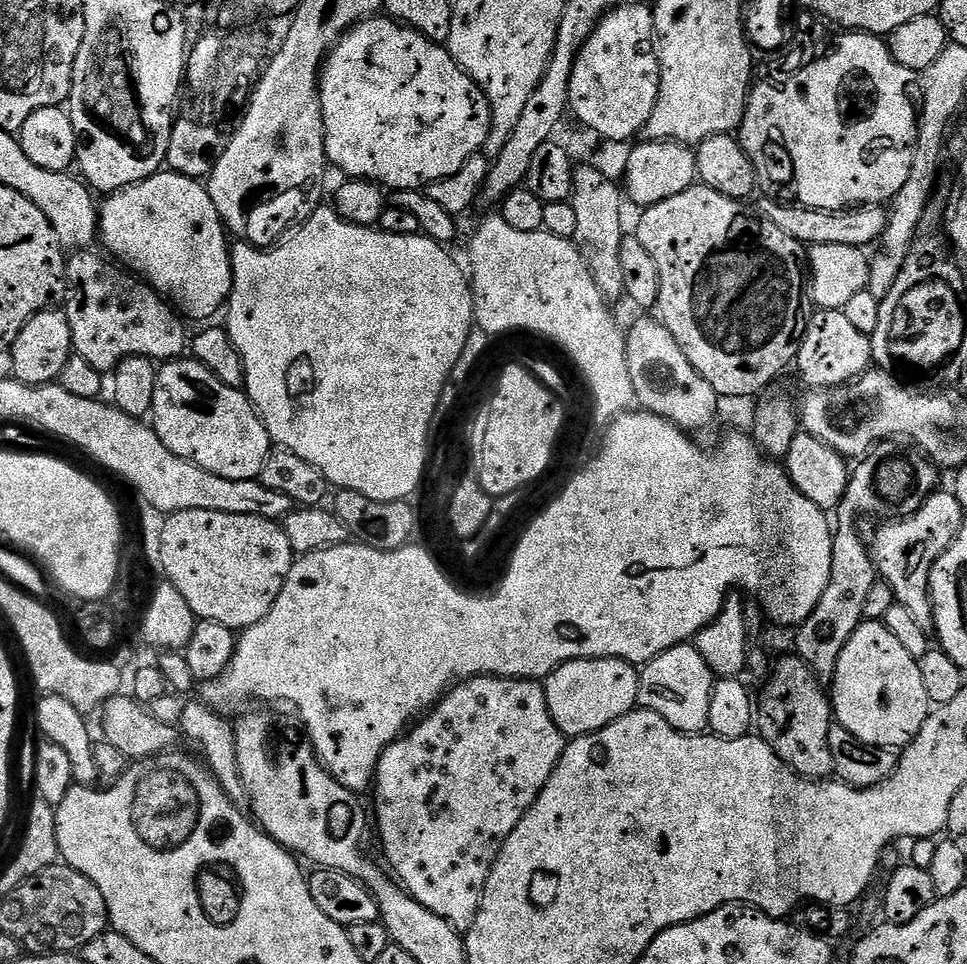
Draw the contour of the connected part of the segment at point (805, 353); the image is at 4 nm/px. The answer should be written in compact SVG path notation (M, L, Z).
M816 310L808 320L808 329L803 329L798 340L798 351L794 361L794 368L800 371L802 379L808 383L812 390L821 388L837 388L840 384L848 384L863 372L869 371L872 359L872 342L869 336L862 334L846 319L843 310Z

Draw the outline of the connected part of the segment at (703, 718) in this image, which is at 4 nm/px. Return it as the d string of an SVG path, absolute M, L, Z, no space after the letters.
M695 643L675 644L670 650L658 654L639 669L638 682L639 707L654 714L662 714L674 730L699 736L708 732L710 722L710 694L714 677L710 666L698 654Z

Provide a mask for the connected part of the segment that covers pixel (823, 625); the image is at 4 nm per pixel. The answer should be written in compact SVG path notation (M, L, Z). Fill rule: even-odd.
M869 454L851 469L848 489L838 509L840 521L835 521L832 537L832 565L830 582L810 618L795 629L795 655L806 662L806 666L821 682L831 681L836 673L836 663L842 654L842 646L850 642L850 634L864 620L862 605L866 602L870 586L878 578L876 567L872 565L869 549L860 541L860 536L852 532L856 516L877 516L880 522L895 522L902 516L914 514L926 498L937 491L938 469L931 460L920 456L876 456Z

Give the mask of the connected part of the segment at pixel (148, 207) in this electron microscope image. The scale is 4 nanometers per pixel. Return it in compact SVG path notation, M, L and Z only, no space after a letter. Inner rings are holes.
M161 170L156 172L150 178L146 178L142 182L132 184L128 188L123 188L120 192L111 193L107 197L105 204L101 203L98 208L98 236L110 251L116 252L115 259L119 261L125 269L131 270L137 277L143 278L147 283L151 284L165 300L171 302L181 317L192 320L204 320L200 322L208 322L216 311L223 309L228 303L228 295L232 292L232 253L230 251L230 240L226 235L224 223L220 221L218 210L214 210L214 202L210 198L207 187L201 181L191 180L177 172Z

